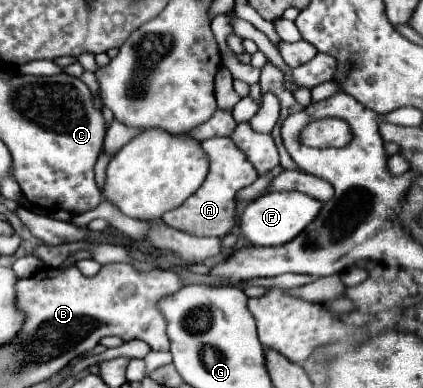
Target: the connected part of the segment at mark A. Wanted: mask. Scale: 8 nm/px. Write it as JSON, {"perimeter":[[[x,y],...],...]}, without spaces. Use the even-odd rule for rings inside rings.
{"perimeter":[[[212,137],[202,141],[202,149],[210,157],[210,173],[194,195],[162,217],[164,221],[170,221],[170,227],[196,237],[224,237],[236,227],[236,193],[254,183],[258,173],[252,163],[248,163],[246,155],[230,141],[232,139],[228,137]]]}

